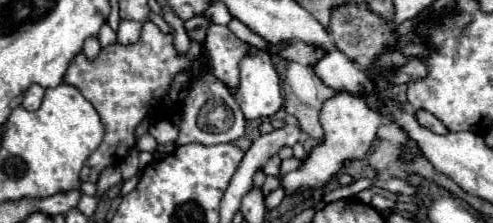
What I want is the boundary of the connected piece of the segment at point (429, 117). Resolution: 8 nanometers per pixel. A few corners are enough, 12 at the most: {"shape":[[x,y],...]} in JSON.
{"shape":[[415,110],[417,122],[435,132],[449,130],[427,110]]}

